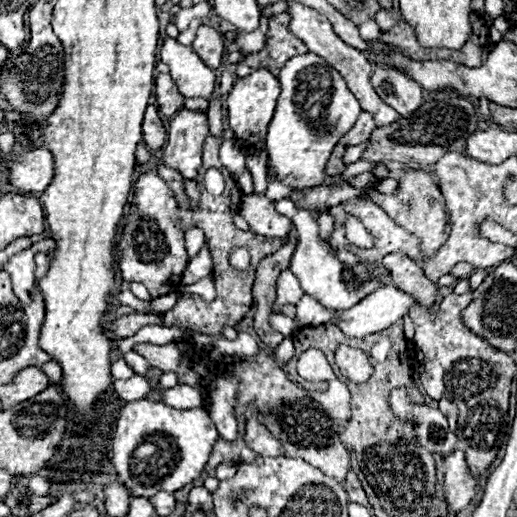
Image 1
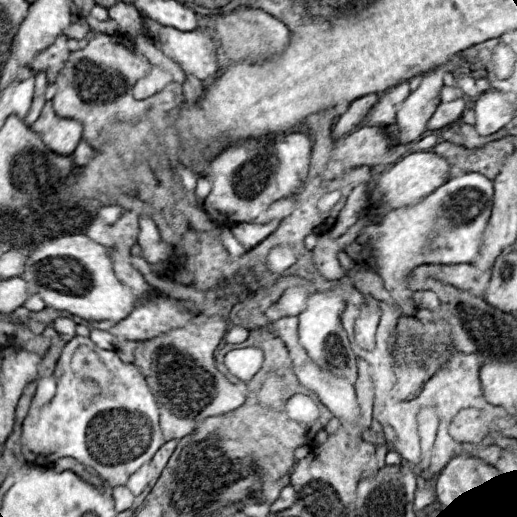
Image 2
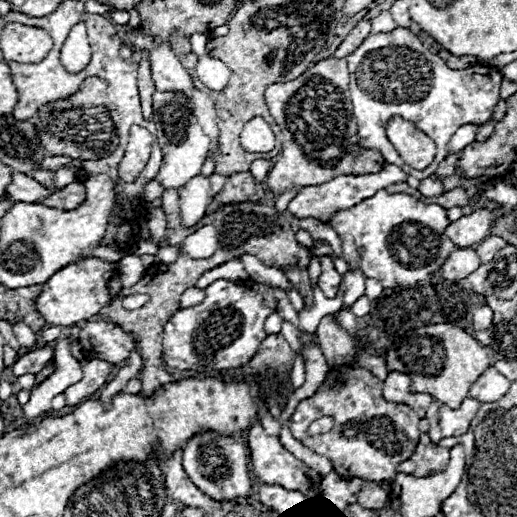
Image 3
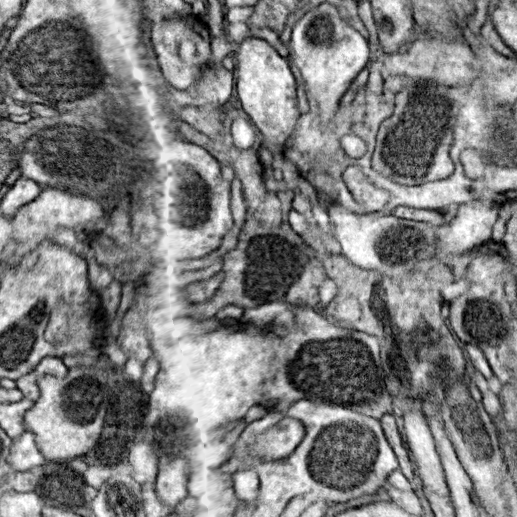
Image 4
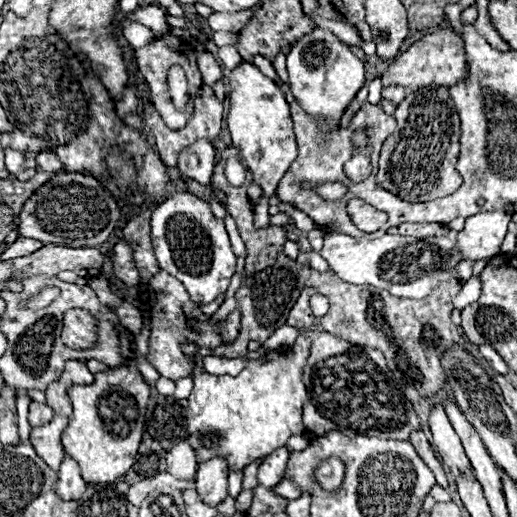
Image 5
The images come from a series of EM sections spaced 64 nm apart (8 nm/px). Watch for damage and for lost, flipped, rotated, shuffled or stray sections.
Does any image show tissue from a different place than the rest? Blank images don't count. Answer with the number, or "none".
none

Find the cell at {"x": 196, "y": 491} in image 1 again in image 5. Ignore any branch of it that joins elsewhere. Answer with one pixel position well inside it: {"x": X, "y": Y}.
{"x": 271, "y": 472}

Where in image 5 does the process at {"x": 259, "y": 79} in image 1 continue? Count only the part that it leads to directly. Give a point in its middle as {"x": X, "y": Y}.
{"x": 261, "y": 126}

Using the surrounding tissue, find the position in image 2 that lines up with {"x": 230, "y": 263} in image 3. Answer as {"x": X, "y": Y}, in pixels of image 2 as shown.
{"x": 253, "y": 242}

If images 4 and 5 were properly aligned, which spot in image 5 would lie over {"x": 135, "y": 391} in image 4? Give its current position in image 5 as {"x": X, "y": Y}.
{"x": 170, "y": 404}

